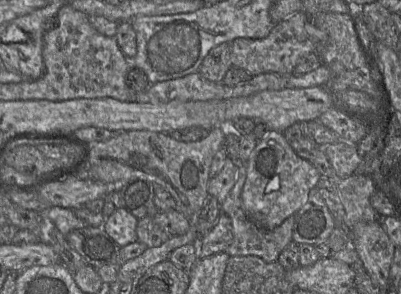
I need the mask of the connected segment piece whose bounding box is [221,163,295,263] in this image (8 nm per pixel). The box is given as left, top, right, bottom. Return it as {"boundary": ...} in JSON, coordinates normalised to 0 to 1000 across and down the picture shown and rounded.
{"boundary":[[[596,554],[586,626],[556,690],[551,718],[574,745],[581,772],[581,820],[569,840],[566,861],[586,871],[641,871],[666,895],[688,891],[701,857],[726,827],[736,731],[718,738],[701,765],[681,782],[663,782],[636,765],[611,728],[603,701],[603,643],[613,609],[613,554]]]}

